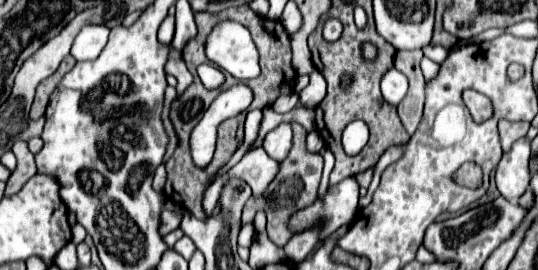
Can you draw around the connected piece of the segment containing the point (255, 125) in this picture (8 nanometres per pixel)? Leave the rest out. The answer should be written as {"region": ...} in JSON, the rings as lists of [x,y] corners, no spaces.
{"region":[[[255,109],[248,111],[246,120],[244,123],[244,141],[239,150],[237,150],[230,161],[221,167],[217,173],[211,178],[210,184],[215,181],[215,179],[225,173],[227,173],[232,167],[234,167],[242,158],[242,156],[249,150],[250,146],[255,142],[258,132],[260,129],[260,124],[262,121],[262,111]]]}

